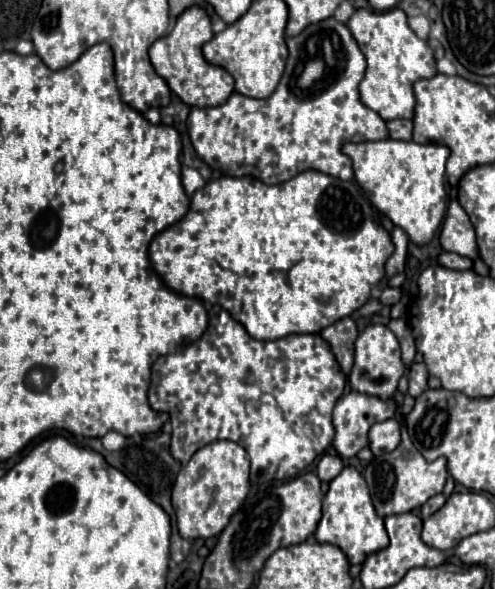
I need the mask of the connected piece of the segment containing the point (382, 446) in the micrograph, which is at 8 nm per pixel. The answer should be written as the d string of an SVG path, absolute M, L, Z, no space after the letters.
M390 418L386 422L378 422L370 428L370 448L374 456L386 454L394 450L400 444L400 424L396 418Z

